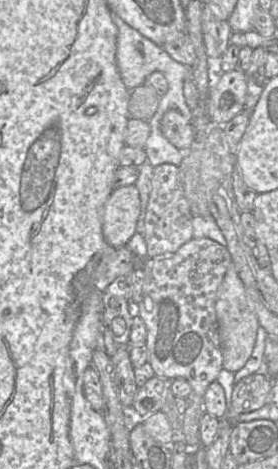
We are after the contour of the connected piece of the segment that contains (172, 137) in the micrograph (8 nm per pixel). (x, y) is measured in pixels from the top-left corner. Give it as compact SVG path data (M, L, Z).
M176 109L168 110L161 119L161 131L177 149L187 152L195 141L195 131L191 120L187 120Z

